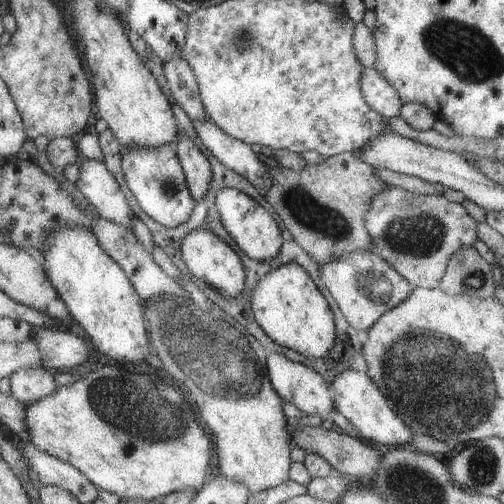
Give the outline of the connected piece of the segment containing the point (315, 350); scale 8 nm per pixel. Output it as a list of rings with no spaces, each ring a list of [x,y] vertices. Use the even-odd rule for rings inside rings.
[[[284,264],[263,274],[251,292],[255,322],[275,344],[307,358],[324,359],[335,344],[335,328],[327,301],[307,272],[297,264]]]

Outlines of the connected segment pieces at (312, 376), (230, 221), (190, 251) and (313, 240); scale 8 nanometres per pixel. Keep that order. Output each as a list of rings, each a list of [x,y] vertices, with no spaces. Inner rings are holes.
[[[271,352],[266,355],[265,366],[267,366],[267,378],[275,394],[283,402],[293,404],[295,408],[307,415],[321,416],[323,421],[329,420],[329,413],[334,409],[331,388],[315,370],[311,370],[311,368],[307,368],[307,366],[303,366],[298,362],[293,362],[283,355]]]
[[[223,186],[215,194],[215,208],[217,208],[223,228],[251,260],[265,262],[265,260],[273,260],[279,254],[282,244],[279,228],[267,210],[257,204],[253,198],[249,198],[235,188]]]
[[[191,230],[181,240],[181,256],[189,272],[198,281],[208,284],[213,291],[217,291],[223,298],[237,298],[245,286],[245,270],[241,259],[211,232],[206,230]]]
[[[351,152],[333,155],[326,158],[320,164],[305,164],[305,166],[297,172],[281,166],[279,166],[279,168],[266,167],[267,170],[269,170],[269,176],[271,176],[271,186],[260,193],[264,196],[264,199],[271,208],[273,208],[275,214],[279,217],[279,220],[281,220],[283,226],[287,229],[287,232],[291,235],[291,238],[293,238],[293,240],[301,246],[301,248],[316,261],[317,264],[325,264],[325,262],[329,262],[329,260],[333,260],[333,258],[339,258],[339,256],[343,256],[343,254],[349,254],[349,252],[355,252],[355,250],[358,249],[367,250],[371,243],[371,236],[367,234],[367,230],[365,230],[365,226],[363,226],[363,216],[365,216],[365,212],[367,212],[367,204],[371,202],[371,198],[373,198],[375,194],[383,192],[383,188],[388,188],[388,185],[379,180],[379,178],[375,178],[375,174],[373,174],[374,168],[371,168],[369,164],[363,164],[363,161],[359,160]]]

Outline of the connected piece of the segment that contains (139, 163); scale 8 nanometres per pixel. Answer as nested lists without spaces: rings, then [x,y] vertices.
[[[120,144],[119,154],[126,184],[147,216],[167,228],[175,228],[178,224],[189,220],[189,215],[195,208],[195,201],[191,198],[172,145],[163,144],[159,148],[133,148],[133,146]]]

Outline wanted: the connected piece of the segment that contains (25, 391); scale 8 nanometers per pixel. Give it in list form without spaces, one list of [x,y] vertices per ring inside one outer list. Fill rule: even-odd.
[[[31,366],[12,374],[9,377],[12,394],[27,405],[57,392],[59,385],[46,369],[44,366]]]

